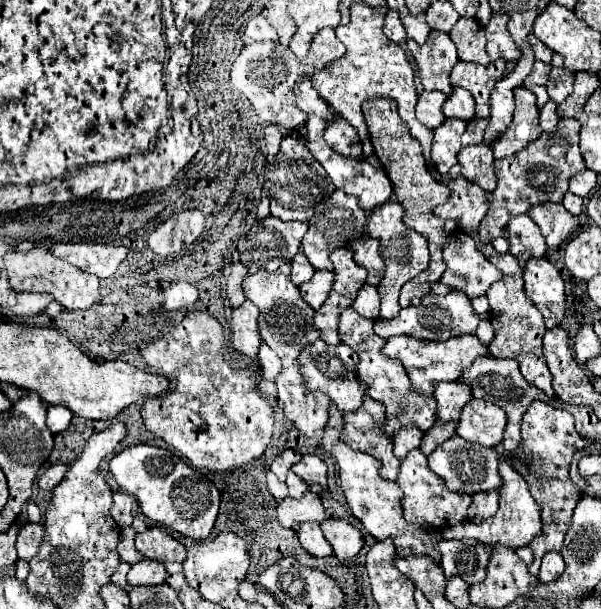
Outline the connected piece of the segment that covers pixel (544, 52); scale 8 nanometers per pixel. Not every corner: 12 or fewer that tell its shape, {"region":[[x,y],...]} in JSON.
{"region":[[534,34],[528,42],[534,50],[536,60],[550,62],[552,50],[544,46]]}

